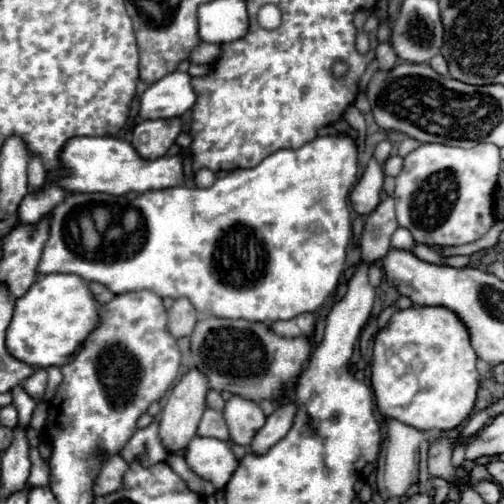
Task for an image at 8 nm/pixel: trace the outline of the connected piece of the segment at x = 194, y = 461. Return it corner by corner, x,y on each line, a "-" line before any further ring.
200,435
188,443
186,461
196,475
210,481
216,489
224,489
238,467
238,459
226,441

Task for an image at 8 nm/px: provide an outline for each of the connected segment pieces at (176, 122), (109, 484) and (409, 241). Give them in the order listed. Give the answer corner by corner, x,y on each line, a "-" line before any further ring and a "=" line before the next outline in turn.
148,119
134,127
132,147
144,159
158,159
168,153
182,131
182,119
=
120,453
106,457
94,479
94,495
108,495
108,493
120,489
122,475
126,469
128,469
128,463
124,461
124,457
=
398,227
396,231
394,231
394,235
392,235
392,247
396,247
396,249
412,249
414,247
414,237
412,237
412,233
408,229
402,229
402,227

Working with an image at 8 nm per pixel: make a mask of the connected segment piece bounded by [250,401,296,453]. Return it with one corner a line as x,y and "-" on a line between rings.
282,403
276,407
276,411
266,419
266,425
256,433
250,449
254,453
266,453
274,443
278,443
292,427
296,415
296,403

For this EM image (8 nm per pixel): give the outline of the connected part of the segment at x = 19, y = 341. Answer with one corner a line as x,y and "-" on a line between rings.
40,275
28,293
16,299
14,317
6,333
6,347
16,359
28,365
44,369
52,365
62,367
80,349
80,343
84,343
84,339
92,333
92,327
96,327
96,315
100,315
98,307
100,305
92,291
78,275

